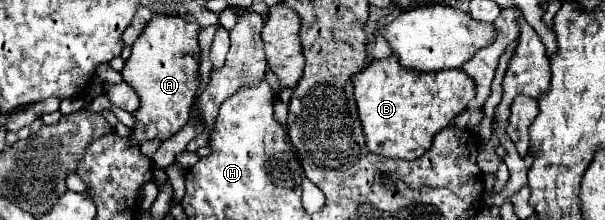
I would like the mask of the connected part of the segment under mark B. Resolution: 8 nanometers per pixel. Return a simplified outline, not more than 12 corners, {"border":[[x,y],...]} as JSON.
{"border":[[391,54],[353,76],[367,150],[415,160],[475,96]]}

